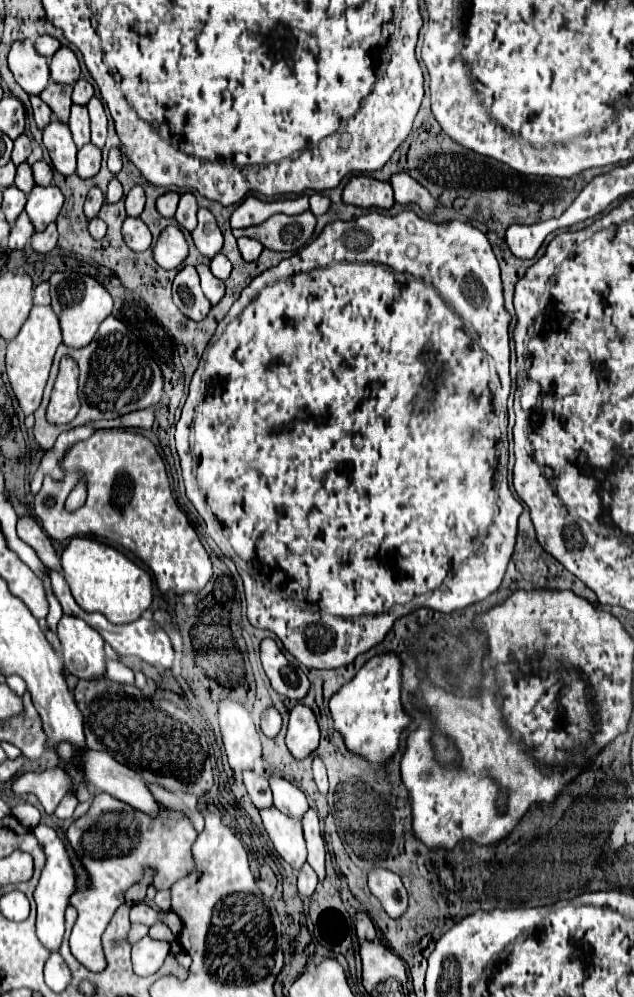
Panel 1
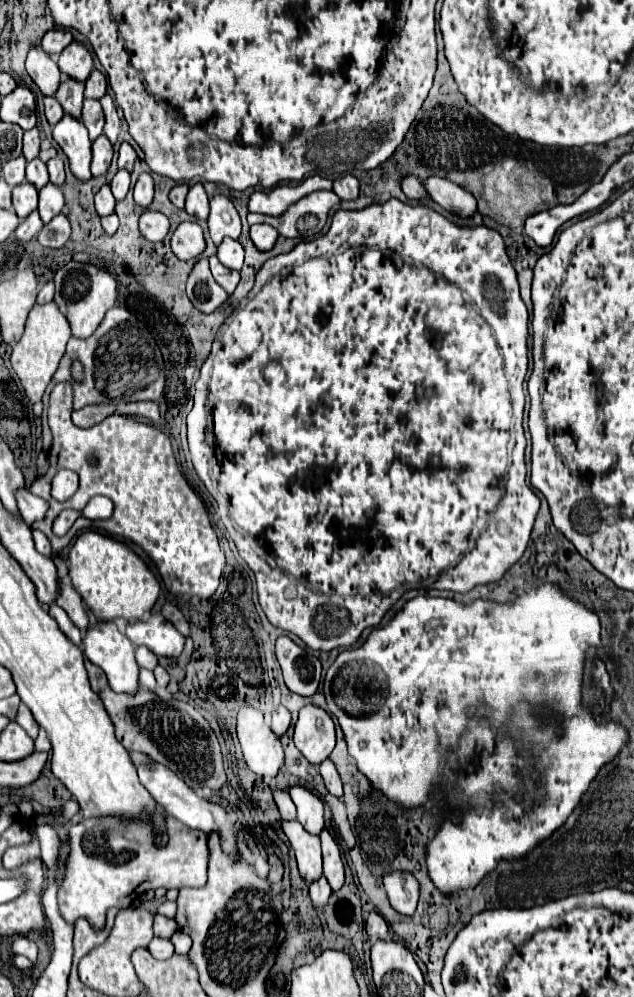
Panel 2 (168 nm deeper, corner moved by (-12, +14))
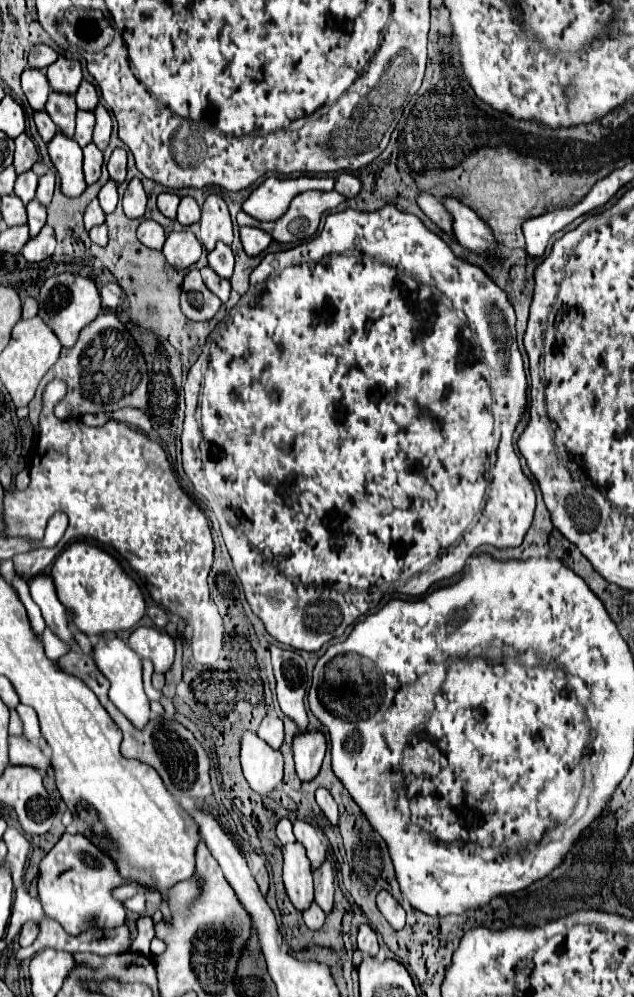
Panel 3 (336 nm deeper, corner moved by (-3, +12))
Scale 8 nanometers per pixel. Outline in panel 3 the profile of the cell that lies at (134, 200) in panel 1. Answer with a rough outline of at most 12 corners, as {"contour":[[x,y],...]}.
{"contour":[[133,178],[123,194],[127,218],[141,218],[147,194],[139,178]]}

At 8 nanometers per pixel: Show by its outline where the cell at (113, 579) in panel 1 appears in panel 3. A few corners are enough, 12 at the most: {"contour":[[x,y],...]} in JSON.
{"contour":[[89,542],[51,568],[59,602],[87,636],[145,614],[135,580]]}

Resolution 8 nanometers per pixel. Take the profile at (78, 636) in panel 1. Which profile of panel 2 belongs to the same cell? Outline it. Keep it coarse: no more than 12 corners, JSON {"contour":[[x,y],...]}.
{"contour":[[94,620],[84,656],[114,692],[136,692],[134,644],[114,622]]}

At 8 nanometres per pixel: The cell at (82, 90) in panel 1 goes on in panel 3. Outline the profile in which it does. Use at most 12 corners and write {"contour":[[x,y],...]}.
{"contour":[[81,82],[75,102],[81,110],[95,110],[99,96],[93,84]]}

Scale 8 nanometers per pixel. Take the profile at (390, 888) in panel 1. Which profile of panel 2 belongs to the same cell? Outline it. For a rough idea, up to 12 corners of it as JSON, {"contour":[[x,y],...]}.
{"contour":[[410,872],[384,876],[388,900],[412,916],[420,884]]}

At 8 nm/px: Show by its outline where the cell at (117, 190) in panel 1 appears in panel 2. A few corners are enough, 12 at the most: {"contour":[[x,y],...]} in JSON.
{"contour":[[118,170],[110,182],[114,198],[122,200],[130,188],[130,172]]}

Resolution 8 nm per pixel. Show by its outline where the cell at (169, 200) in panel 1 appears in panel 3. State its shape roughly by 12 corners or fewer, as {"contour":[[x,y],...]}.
{"contour":[[173,192],[157,196],[163,216],[175,220],[179,196]]}

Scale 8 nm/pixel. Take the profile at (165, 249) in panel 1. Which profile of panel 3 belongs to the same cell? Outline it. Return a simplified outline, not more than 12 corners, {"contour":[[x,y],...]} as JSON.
{"contour":[[171,232],[163,254],[185,270],[197,264],[203,246],[193,232]]}

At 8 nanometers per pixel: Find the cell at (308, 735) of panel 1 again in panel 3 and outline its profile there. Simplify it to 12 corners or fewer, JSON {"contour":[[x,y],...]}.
{"contour":[[323,732],[295,736],[293,754],[301,782],[311,782],[325,756]]}

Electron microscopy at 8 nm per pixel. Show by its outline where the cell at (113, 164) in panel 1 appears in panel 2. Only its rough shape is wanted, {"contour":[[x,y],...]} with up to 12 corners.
{"contour":[[122,142],[118,166],[130,172],[136,160],[134,148]]}

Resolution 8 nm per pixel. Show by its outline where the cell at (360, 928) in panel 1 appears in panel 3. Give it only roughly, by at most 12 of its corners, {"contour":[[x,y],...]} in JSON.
{"contour":[[367,924],[359,928],[357,948],[377,956],[377,934]]}

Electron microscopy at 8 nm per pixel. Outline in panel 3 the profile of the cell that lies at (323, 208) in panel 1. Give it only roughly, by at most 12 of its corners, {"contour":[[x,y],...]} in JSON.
{"contour":[[343,172],[337,178],[335,190],[347,198],[361,192],[361,180]]}

